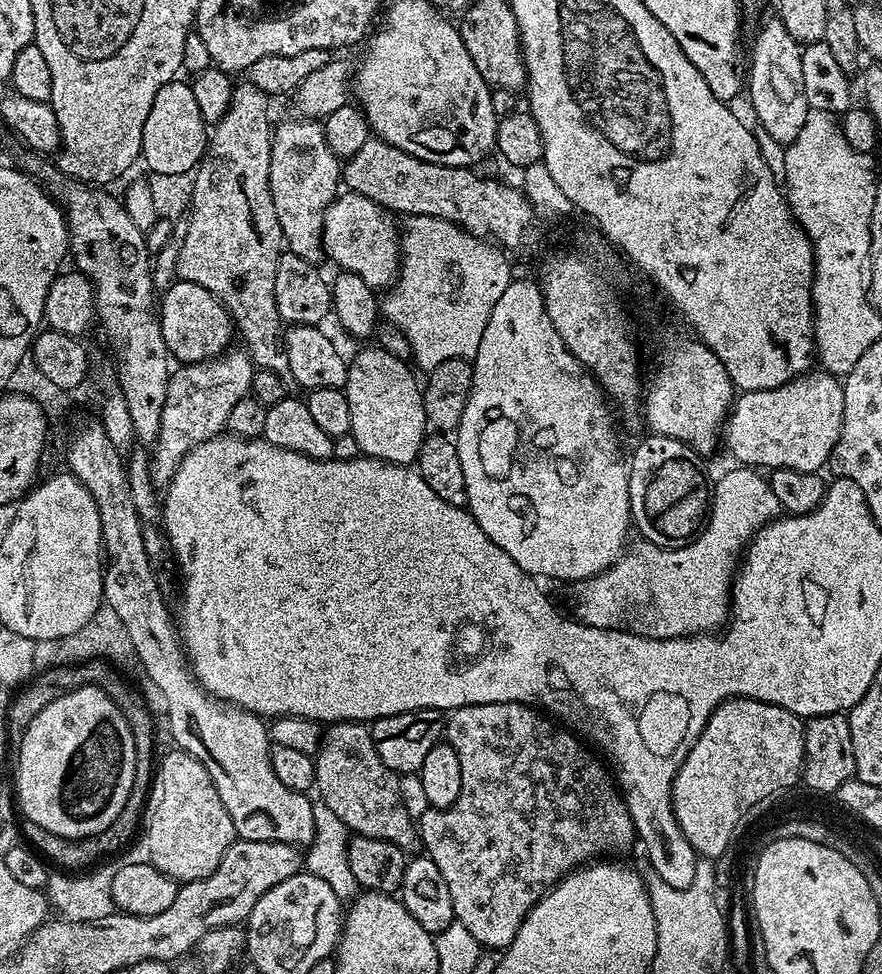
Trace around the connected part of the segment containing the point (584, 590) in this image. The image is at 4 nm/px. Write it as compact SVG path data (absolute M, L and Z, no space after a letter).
M732 466L717 484L715 481L710 492L708 522L700 535L694 537L690 543L681 544L679 548L659 548L654 542L636 538L606 571L575 581L571 585L571 615L581 624L589 624L595 628L620 628L623 625L625 629L655 640L715 633L729 619L732 581L738 575L742 553L756 531L777 519L782 512L778 498L774 498L774 490L767 479L756 472L759 471L752 466Z

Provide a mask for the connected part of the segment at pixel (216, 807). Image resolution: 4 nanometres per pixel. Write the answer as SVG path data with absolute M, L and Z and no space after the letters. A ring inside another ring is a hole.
M171 750L159 757L142 821L142 840L148 851L147 863L180 884L206 878L218 870L222 854L237 839L234 822L218 798L218 790L206 774L206 766L190 754Z

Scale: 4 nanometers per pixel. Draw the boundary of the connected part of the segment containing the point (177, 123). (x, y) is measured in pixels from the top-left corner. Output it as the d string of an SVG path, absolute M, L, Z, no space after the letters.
M177 78L171 80L162 90L158 90L158 95L154 98L154 106L150 106L150 114L146 118L146 126L142 126L142 164L148 167L149 173L158 174L186 174L193 171L204 159L205 151L208 147L209 129L198 111L198 102L194 98L194 90L191 83Z

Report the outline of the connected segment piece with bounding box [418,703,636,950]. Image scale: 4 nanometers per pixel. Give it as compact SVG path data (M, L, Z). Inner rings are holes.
M518 703L475 704L474 706L455 709L447 719L445 737L447 743L458 754L460 763L462 763L462 790L458 798L448 808L431 807L426 814L418 818L418 836L421 845L424 844L425 853L438 866L442 878L446 881L446 886L449 887L456 916L455 921L462 924L485 949L497 948L497 950L503 950L507 948L513 938L517 936L521 923L525 920L525 916L530 909L541 900L557 881L563 879L569 872L603 857L600 856L602 854L620 854L632 844L635 845L636 842L633 819L630 818L628 807L626 807L605 763L602 760L600 762L575 733L560 727L541 713L538 713L538 715L535 712L537 711L533 707Z

